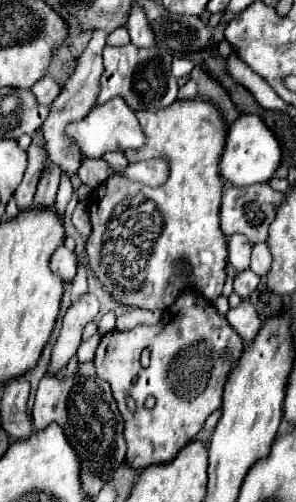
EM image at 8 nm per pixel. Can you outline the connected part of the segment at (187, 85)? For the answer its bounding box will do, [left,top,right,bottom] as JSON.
[178,78,196,100]

